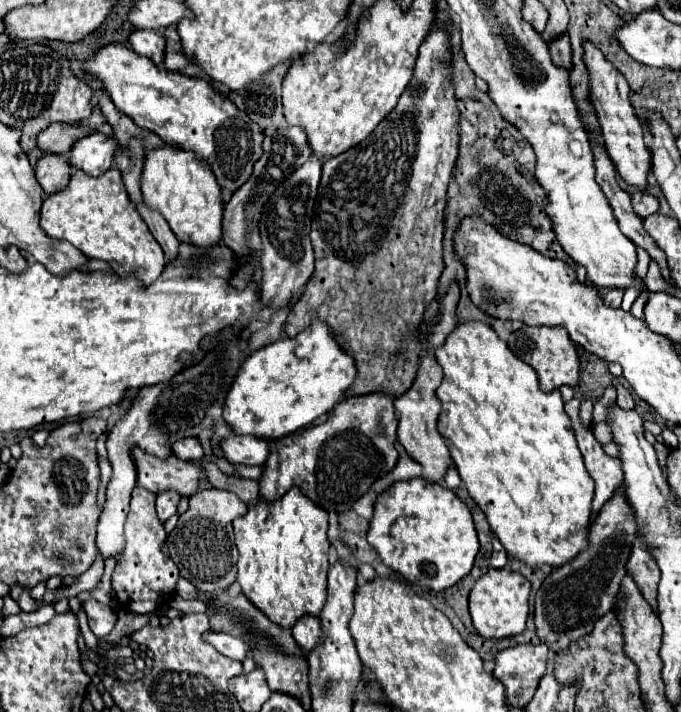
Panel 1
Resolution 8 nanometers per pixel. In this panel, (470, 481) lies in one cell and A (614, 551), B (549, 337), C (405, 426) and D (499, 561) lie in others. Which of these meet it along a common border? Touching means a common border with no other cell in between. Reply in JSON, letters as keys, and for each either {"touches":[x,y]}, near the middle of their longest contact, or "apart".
{"A":{"touches":[581,550]},"B":{"touches":[530,367]},"C":{"touches":[441,407]},"D":{"touches":[501,544]}}

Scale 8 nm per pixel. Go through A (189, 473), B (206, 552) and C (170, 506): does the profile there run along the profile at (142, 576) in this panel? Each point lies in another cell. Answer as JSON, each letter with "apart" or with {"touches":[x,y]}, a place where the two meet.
{"A":{"touches":[147,489]},"B":{"touches":[176,565]},"C":{"touches":[156,511]}}

